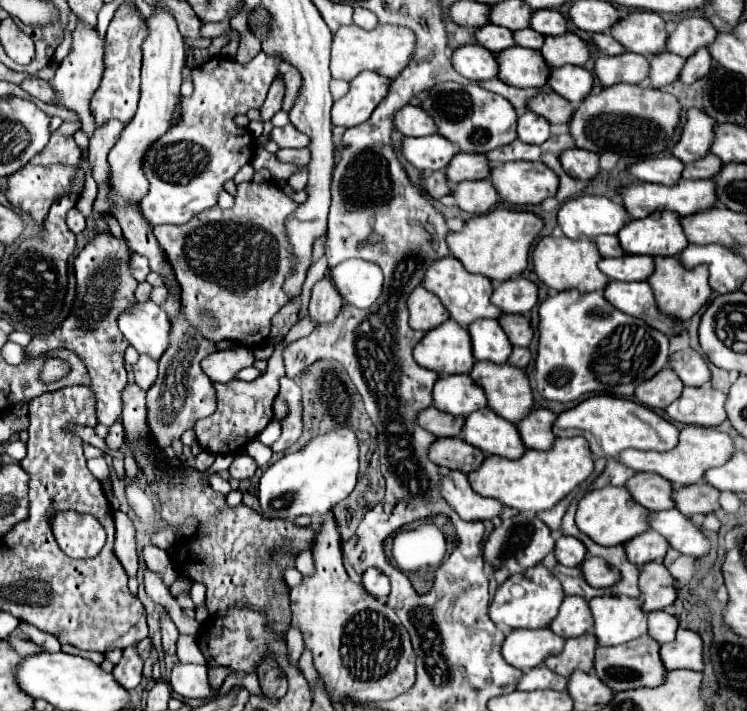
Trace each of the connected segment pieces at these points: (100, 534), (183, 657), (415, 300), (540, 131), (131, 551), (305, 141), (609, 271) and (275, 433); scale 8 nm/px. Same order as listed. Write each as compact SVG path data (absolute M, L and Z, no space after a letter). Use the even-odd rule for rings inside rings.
M55 512L53 532L59 548L71 558L95 558L105 544L105 530L89 514Z
M179 636L177 658L179 658L179 662L187 662L187 664L205 664L205 658L197 646L195 636Z
M417 286L409 296L409 326L413 330L433 330L435 326L443 324L449 318L449 312L441 304L441 300L425 290L423 286Z
M525 112L523 116L519 116L517 134L519 134L519 140L527 144L543 144L551 136L549 122L533 112Z
M115 510L115 528L117 528L117 532L115 532L115 556L123 564L127 576L133 578L137 574L137 564L139 564L137 544L135 544L135 528L133 528L129 516L123 514L121 510Z
M287 124L283 128L273 128L273 140L281 148L303 148L303 146L309 146L309 136L301 134L293 124Z
M625 254L623 258L603 258L599 262L599 268L603 274L607 274L611 280L621 282L635 282L635 280L647 280L653 270L653 258L647 254Z
M273 420L273 422L257 436L257 440L259 440L261 444L265 444L265 446L271 446L271 444L279 438L279 432L281 432L281 424L279 424L279 420Z

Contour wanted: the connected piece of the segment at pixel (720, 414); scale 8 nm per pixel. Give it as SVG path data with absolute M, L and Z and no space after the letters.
M707 386L685 388L683 394L667 406L667 416L687 426L719 426L725 414L725 394Z

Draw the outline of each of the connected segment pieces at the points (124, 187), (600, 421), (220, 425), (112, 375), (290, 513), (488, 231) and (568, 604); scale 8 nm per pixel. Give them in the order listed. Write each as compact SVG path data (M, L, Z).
M153 6L155 14L147 18L149 36L143 42L143 68L141 68L141 100L135 118L125 126L121 132L119 142L109 152L109 166L111 166L111 196L117 198L115 202L139 202L149 192L149 182L145 178L145 172L141 170L141 162L145 160L145 154L149 150L149 144L153 144L161 134L165 134L171 128L171 120L177 108L177 102L181 98L181 70L185 66L185 44L177 30L175 18L159 8Z
M591 396L581 404L577 404L575 408L561 412L553 424L553 434L557 438L583 436L589 440L591 452L597 458L609 458L609 456L617 458L627 448L667 452L669 448L677 446L679 428L633 400L613 396Z
M275 342L275 352L271 356L271 366L263 376L253 382L245 380L231 380L227 384L215 382L217 390L217 410L209 418L201 418L195 424L197 442L203 450L213 454L231 454L243 450L271 420L273 420L273 400L279 392L279 378L285 376L285 364L281 358L281 350L285 348L283 342Z
M99 232L75 258L75 280L77 294L71 306L69 316L61 322L59 328L49 332L47 336L35 336L27 346L29 358L35 358L47 350L69 348L77 352L91 376L91 390L97 396L97 418L107 428L113 426L121 416L121 392L127 386L127 370L125 370L125 350L129 342L119 332L117 318L133 306L137 280L129 270L129 252L125 238L115 238L111 232Z
M337 428L327 434L315 436L297 452L285 454L281 460L271 464L261 476L259 504L267 518L295 520L301 514L325 514L337 502L345 500L357 480L359 472L359 442L353 430Z
M495 208L487 214L467 220L461 232L451 232L447 244L451 254L461 260L465 270L487 276L493 282L503 282L519 276L527 268L529 248L543 228L543 218L533 212L515 212L507 208Z
M565 596L559 614L549 628L563 638L575 638L579 634L591 632L593 616L589 614L589 602L579 596Z

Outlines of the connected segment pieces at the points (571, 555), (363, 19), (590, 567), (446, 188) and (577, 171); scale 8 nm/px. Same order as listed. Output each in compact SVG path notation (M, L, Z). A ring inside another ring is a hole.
M561 536L555 544L555 556L565 566L579 566L585 560L585 554L585 544L573 536Z
M355 8L355 14L353 14L353 22L365 30L373 30L379 20L377 16L371 12L371 10L365 10L365 8Z
M589 556L581 564L581 570L583 570L585 580L595 588L611 588L613 584L617 584L621 580L621 574L617 574L617 568L609 566L603 558Z
M433 172L431 176L427 176L423 186L431 198L443 198L451 194L451 184L443 172Z
M581 148L565 150L561 154L561 164L563 170L577 180L591 180L599 172L599 154L597 152L587 152Z

